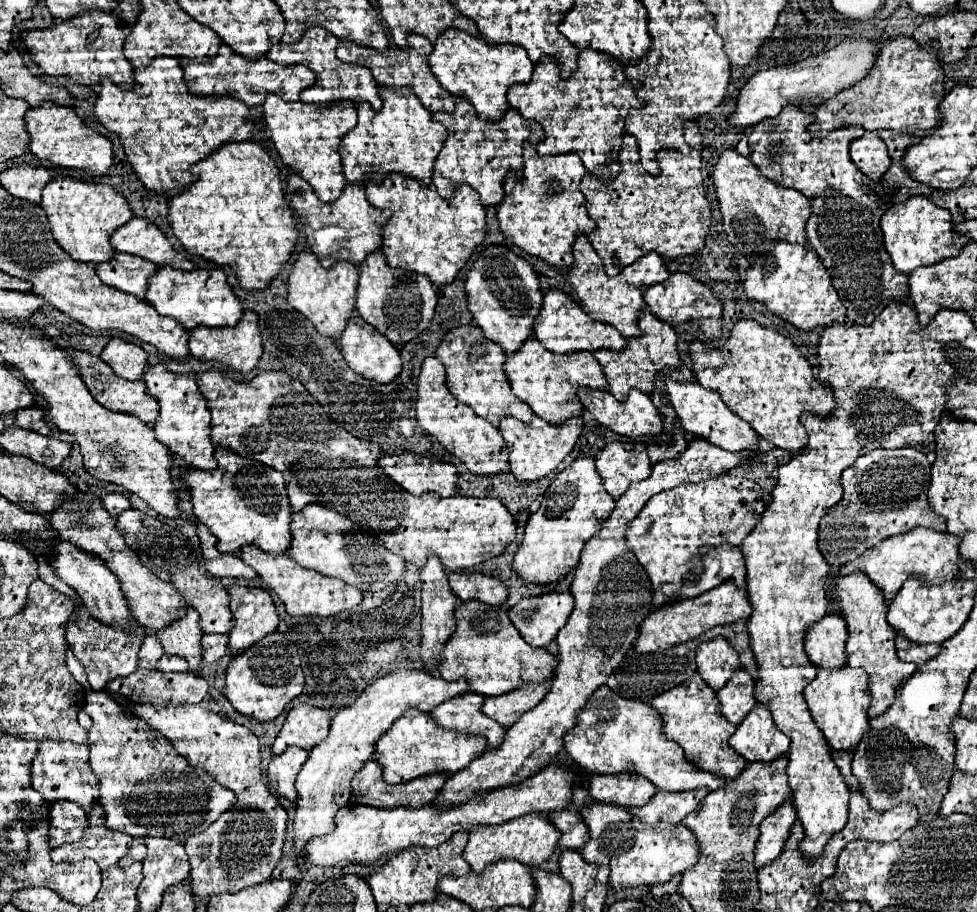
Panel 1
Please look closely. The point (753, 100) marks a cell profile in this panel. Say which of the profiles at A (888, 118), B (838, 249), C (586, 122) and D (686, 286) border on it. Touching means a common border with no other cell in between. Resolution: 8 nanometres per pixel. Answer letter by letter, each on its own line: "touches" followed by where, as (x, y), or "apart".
A: touches (851, 84)
B: touches (778, 113)
C: apart
D: apart

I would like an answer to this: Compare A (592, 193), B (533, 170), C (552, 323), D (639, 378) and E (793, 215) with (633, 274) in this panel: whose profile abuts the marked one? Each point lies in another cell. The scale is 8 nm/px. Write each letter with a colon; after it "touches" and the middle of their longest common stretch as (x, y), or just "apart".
A: touches (602, 261)
B: touches (572, 251)
C: touches (596, 319)
D: touches (637, 325)
E: apart

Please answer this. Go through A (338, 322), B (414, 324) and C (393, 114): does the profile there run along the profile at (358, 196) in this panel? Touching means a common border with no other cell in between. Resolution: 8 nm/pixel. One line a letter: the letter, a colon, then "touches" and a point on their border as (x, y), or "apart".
A: touches (338, 261)
B: touches (367, 255)
C: touches (354, 182)

